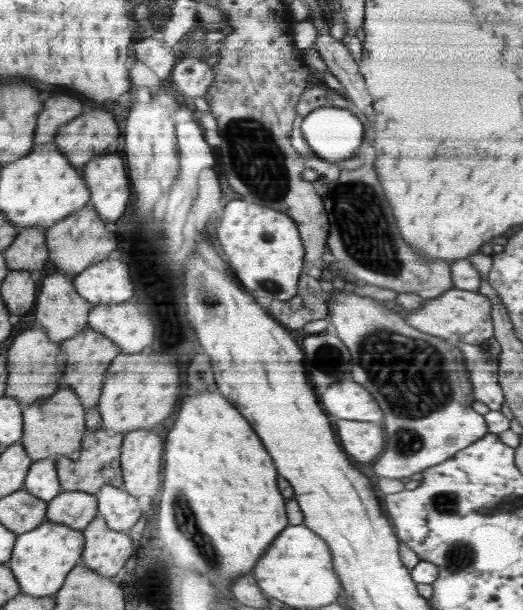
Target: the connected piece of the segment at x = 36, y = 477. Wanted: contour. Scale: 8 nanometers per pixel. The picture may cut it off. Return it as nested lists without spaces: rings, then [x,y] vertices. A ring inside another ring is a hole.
[[[55,458],[36,461],[27,474],[23,489],[48,502],[61,493]]]

